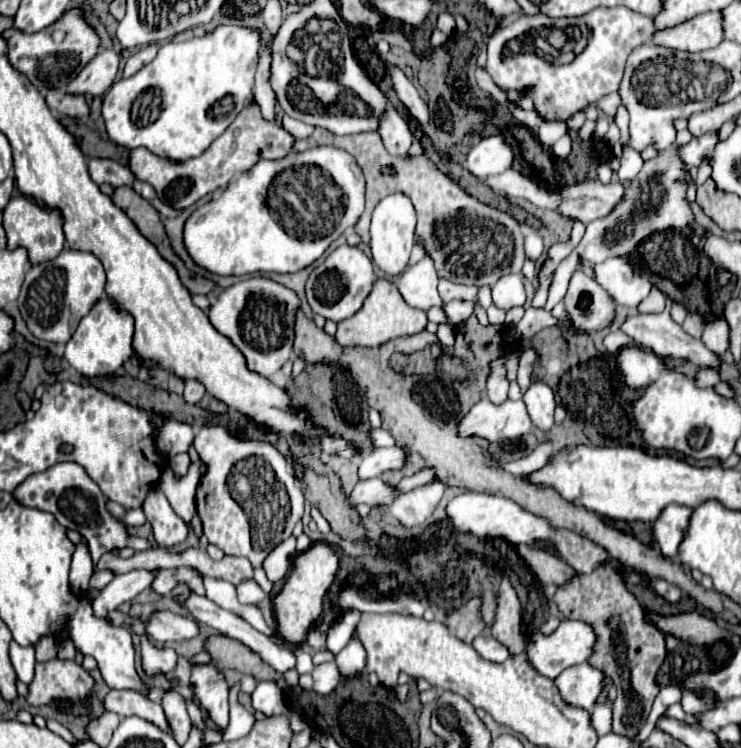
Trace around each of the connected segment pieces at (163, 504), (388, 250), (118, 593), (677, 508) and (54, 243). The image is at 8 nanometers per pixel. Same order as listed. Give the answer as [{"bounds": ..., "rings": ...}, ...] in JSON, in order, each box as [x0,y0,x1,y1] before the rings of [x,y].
[{"bounds":[142,488,192,548],"rings":[[[154,488],[144,506],[142,506],[148,522],[152,524],[154,542],[160,548],[172,548],[176,544],[182,544],[188,534],[192,532],[192,526],[186,524],[170,506],[168,498],[162,494],[160,488]]]},{"bounds":[370,194,416,274],"rings":[[[390,194],[380,200],[372,214],[370,226],[370,248],[374,264],[384,270],[386,274],[398,274],[404,270],[410,258],[410,250],[414,246],[414,228],[416,228],[416,210],[412,208],[412,200],[404,194]]]},{"bounds":[92,570,158,618],"rings":[[[132,570],[132,572],[114,576],[114,580],[100,592],[100,596],[94,598],[92,602],[94,614],[100,618],[106,618],[120,604],[134,600],[140,592],[152,586],[156,572],[158,570]]]},{"bounds":[652,504,692,558],"rings":[[[670,504],[664,508],[660,518],[652,524],[654,538],[668,558],[678,558],[680,540],[684,540],[684,532],[688,530],[688,520],[692,518],[692,510],[688,506]]]},{"bounds":[2,196,66,264],"rings":[[[16,196],[16,198],[10,198],[8,206],[4,208],[2,224],[6,228],[8,248],[16,248],[16,246],[28,248],[32,264],[48,262],[48,260],[56,258],[64,250],[64,244],[66,244],[66,238],[64,238],[64,216],[62,216],[62,212],[58,208],[40,206],[38,202],[26,198],[26,196]]]}]

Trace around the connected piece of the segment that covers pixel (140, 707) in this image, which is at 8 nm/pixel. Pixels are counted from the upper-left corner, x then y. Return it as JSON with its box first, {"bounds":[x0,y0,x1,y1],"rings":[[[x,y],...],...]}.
{"bounds":[104,690,168,732],"rings":[[[110,690],[104,702],[108,712],[116,712],[120,718],[126,716],[140,716],[152,724],[156,724],[160,730],[168,732],[168,720],[164,716],[164,710],[160,704],[150,702],[138,692],[132,690]]]}

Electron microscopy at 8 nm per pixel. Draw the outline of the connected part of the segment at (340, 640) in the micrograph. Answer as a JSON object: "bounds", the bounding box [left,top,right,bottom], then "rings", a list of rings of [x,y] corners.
{"bounds":[328,610,360,654],"rings":[[[346,610],[340,614],[340,618],[334,622],[332,630],[328,632],[328,650],[338,654],[354,636],[352,632],[356,632],[356,624],[360,622],[360,612],[358,610]]]}

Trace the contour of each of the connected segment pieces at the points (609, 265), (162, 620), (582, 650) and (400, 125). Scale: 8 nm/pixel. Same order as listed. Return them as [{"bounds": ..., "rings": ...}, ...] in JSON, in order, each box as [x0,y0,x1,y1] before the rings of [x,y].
[{"bounds":[596,256,652,308],"rings":[[[640,256],[608,258],[596,264],[596,282],[626,308],[636,308],[652,290],[652,282],[646,276],[646,262]]]},{"bounds":[146,612,200,642],"rings":[[[156,612],[146,626],[146,632],[158,642],[174,642],[174,640],[188,640],[200,636],[200,626],[186,616],[178,616],[172,612]]]},{"bounds":[526,620,596,680],"rings":[[[564,620],[552,634],[534,632],[526,642],[526,656],[528,656],[528,662],[532,664],[532,668],[536,668],[536,672],[554,680],[566,668],[586,662],[592,652],[594,642],[596,642],[594,630],[588,624],[578,622],[578,620]]]},{"bounds":[378,108,414,158],"rings":[[[390,108],[382,118],[380,118],[380,128],[378,128],[382,140],[384,140],[384,146],[386,150],[392,154],[392,156],[404,156],[408,158],[408,150],[414,142],[414,136],[408,128],[408,124],[404,122],[404,118],[400,118],[400,114]]]}]

